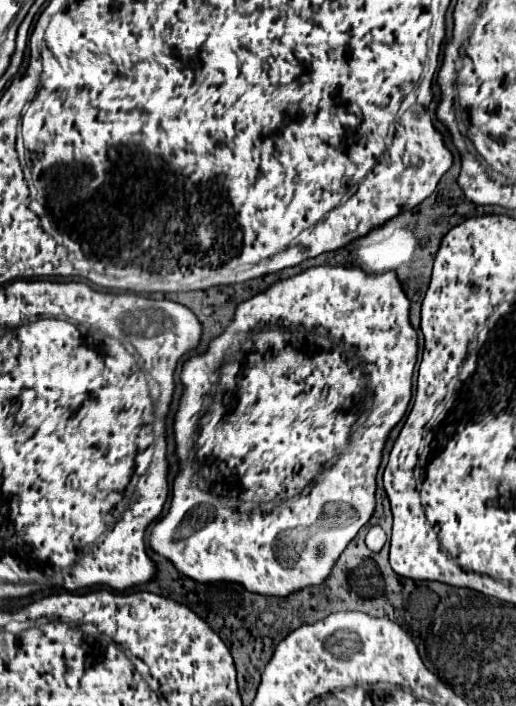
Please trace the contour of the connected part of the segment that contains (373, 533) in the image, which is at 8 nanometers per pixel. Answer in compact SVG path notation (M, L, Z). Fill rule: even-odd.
M373 527L373 529L369 531L369 535L367 535L367 547L369 547L373 553L379 553L379 551L383 549L385 541L387 541L387 537L385 537L385 531L383 531L381 527Z

